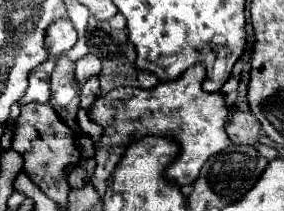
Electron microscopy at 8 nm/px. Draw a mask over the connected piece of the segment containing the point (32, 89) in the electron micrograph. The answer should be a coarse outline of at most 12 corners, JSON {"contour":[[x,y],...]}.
{"contour":[[48,58],[34,72],[18,104],[48,102],[54,60]]}

